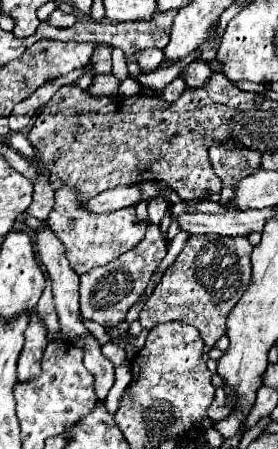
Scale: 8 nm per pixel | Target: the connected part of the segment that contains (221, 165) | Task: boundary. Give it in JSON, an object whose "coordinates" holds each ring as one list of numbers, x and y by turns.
{"coordinates":[[236,141,212,143,208,149,208,157,212,163,214,173,222,179,222,193,220,203,226,203,234,193,232,187,238,179,251,174,256,167,260,167,260,153,252,149,244,149]]}

